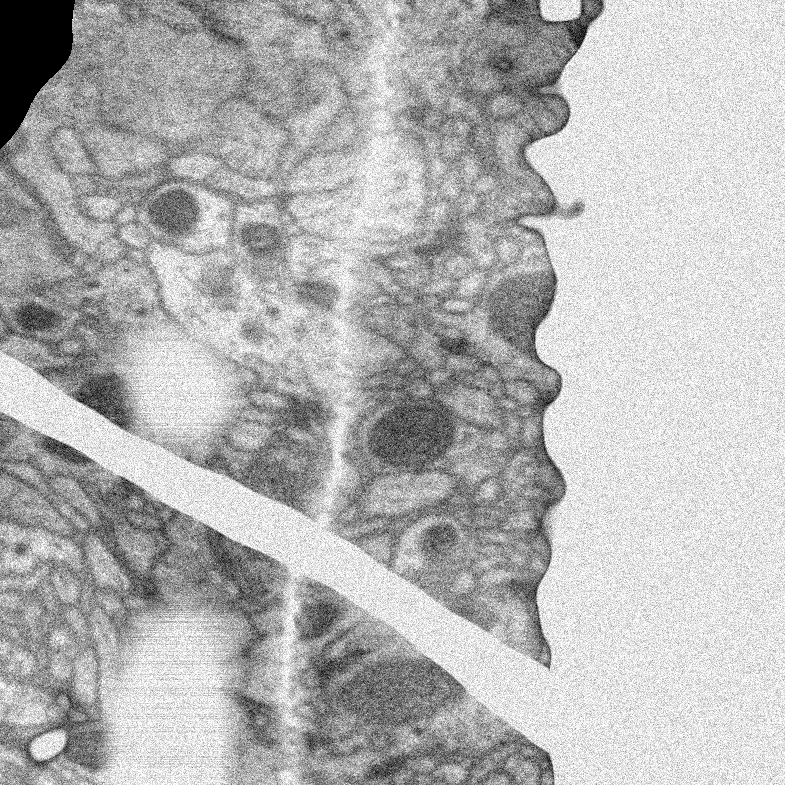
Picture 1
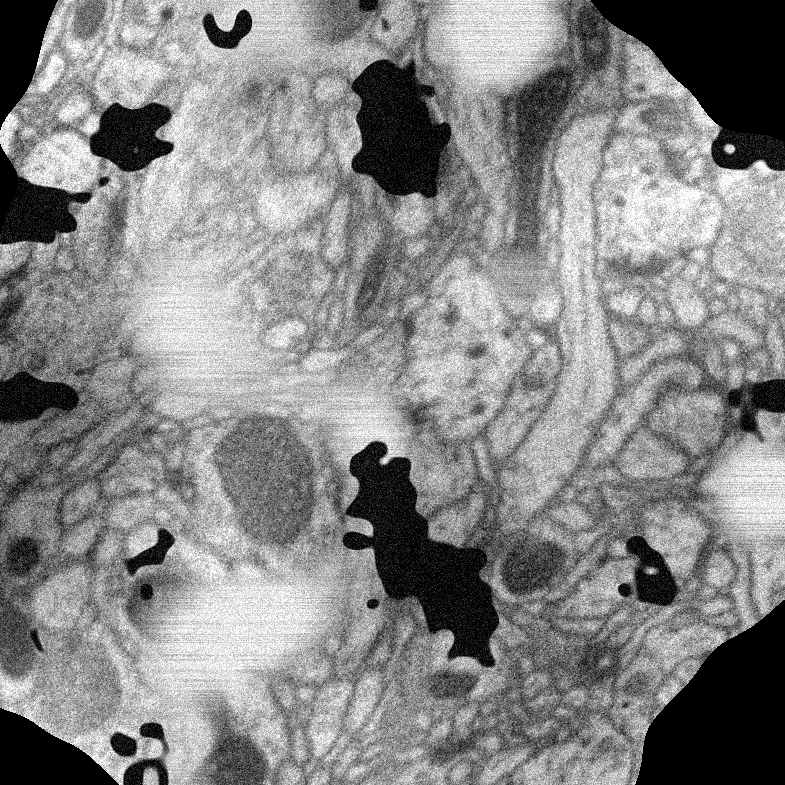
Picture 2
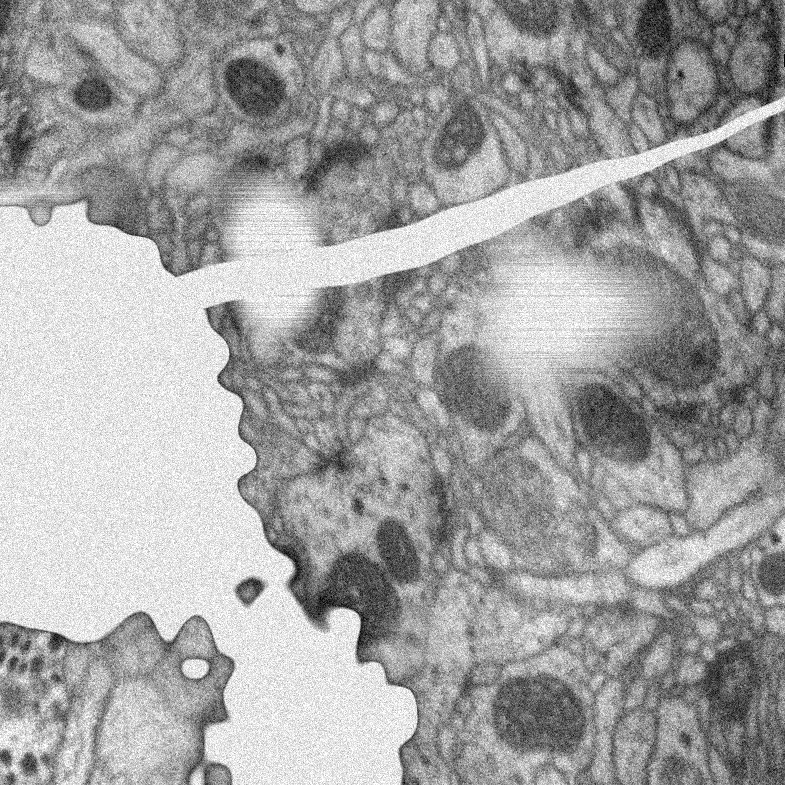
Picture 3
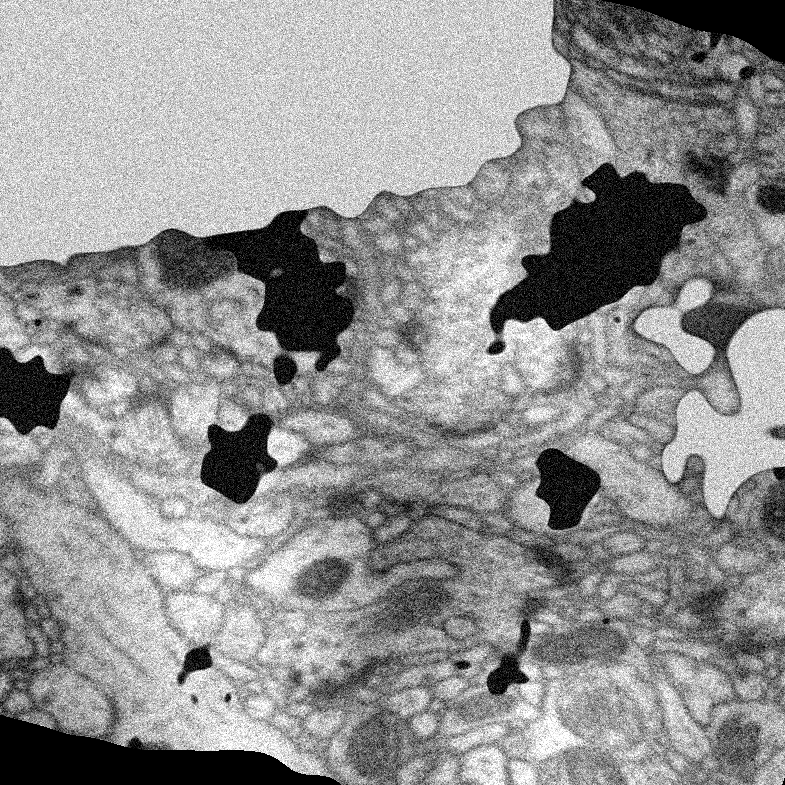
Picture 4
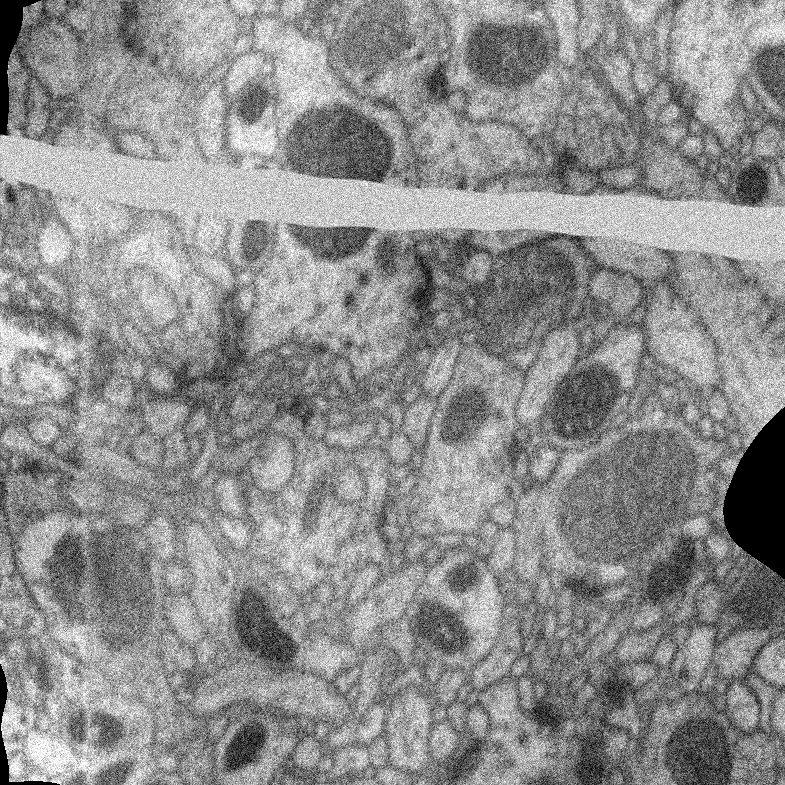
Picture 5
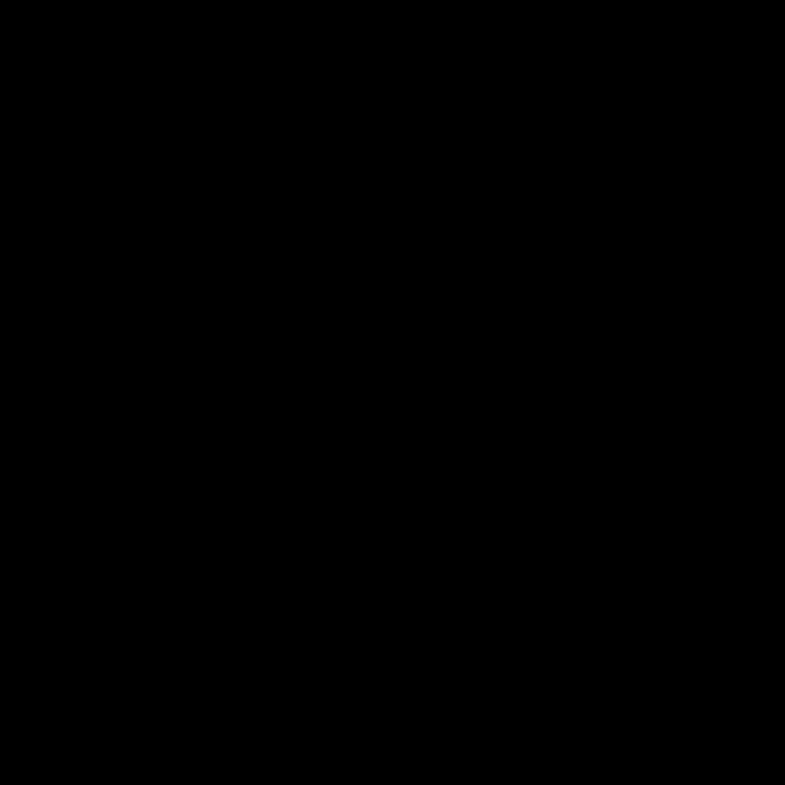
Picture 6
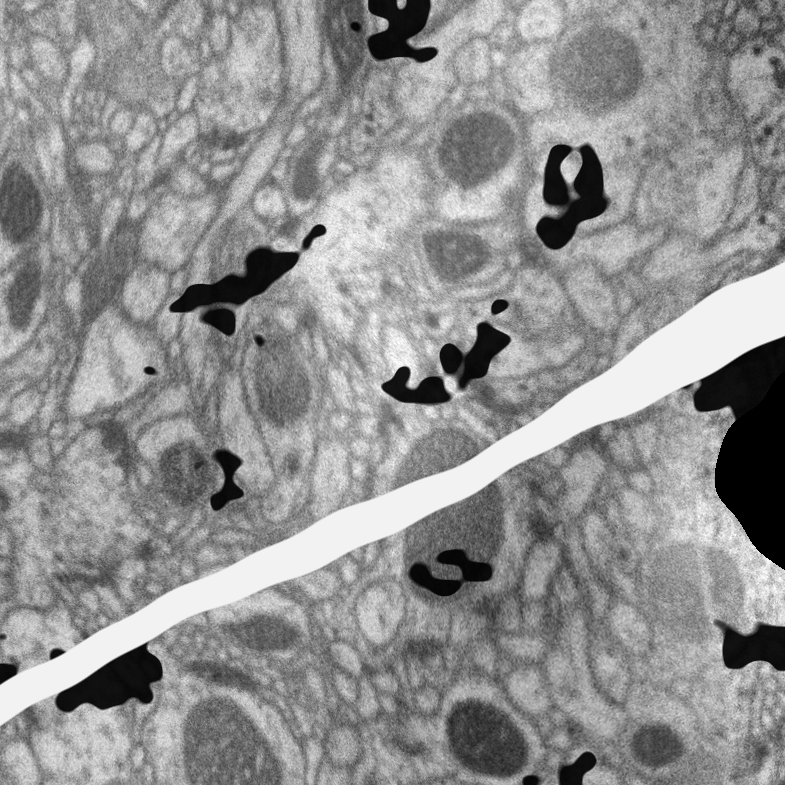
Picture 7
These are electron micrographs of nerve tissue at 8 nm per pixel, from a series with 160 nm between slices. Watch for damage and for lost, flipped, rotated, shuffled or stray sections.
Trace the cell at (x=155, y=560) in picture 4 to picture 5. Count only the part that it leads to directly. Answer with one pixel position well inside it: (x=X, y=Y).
(x=620, y=292)

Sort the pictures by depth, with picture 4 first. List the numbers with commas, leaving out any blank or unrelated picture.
4, 5, 3, 1, 7, 2

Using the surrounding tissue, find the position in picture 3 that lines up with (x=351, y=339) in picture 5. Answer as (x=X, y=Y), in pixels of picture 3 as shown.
(x=355, y=466)

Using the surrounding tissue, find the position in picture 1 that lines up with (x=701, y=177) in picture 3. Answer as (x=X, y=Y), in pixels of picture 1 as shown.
(x=510, y=779)

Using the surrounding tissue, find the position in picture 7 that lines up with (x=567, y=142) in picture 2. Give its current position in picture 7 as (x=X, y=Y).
(x=317, y=66)

